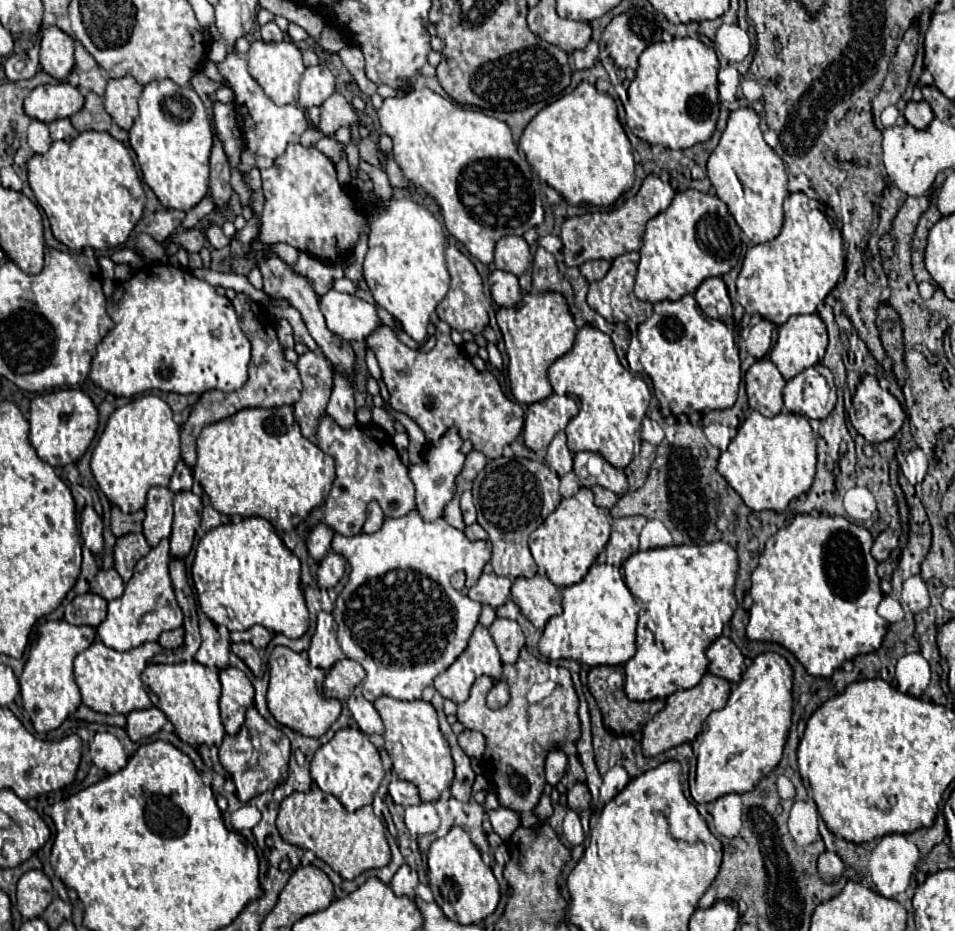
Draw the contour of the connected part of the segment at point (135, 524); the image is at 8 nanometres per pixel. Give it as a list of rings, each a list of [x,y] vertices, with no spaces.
[[[112,507],[112,533],[116,537],[128,535],[128,533],[140,533],[142,531],[140,521],[142,521],[142,511],[136,515],[124,515],[118,507]]]

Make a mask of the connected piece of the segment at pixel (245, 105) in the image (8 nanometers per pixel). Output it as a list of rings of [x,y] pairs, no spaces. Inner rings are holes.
[[[232,51],[230,55],[226,55],[226,59],[222,63],[218,63],[218,71],[220,75],[228,81],[230,89],[236,95],[236,105],[238,111],[244,119],[244,137],[246,137],[246,149],[242,153],[242,163],[240,163],[240,171],[248,173],[250,167],[270,167],[272,161],[284,153],[288,143],[294,143],[300,139],[300,135],[308,129],[308,119],[304,115],[304,111],[296,105],[276,105],[266,93],[264,89],[252,79],[252,75],[248,73],[248,61],[238,55],[236,51]]]

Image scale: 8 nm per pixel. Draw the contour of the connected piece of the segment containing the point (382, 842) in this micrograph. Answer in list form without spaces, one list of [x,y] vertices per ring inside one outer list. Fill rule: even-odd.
[[[318,787],[286,797],[280,805],[276,827],[286,843],[314,851],[318,859],[328,863],[342,879],[348,881],[368,869],[390,863],[390,847],[384,835],[386,831],[372,807],[366,805],[354,813],[348,813],[334,795],[322,793]]]

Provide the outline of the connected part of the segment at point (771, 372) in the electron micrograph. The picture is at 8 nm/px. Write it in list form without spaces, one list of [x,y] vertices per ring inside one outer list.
[[[768,357],[756,361],[746,371],[746,393],[750,407],[766,417],[774,417],[782,411],[784,385],[784,377]]]

